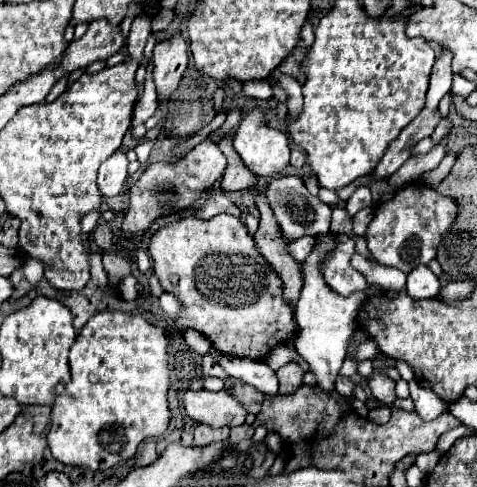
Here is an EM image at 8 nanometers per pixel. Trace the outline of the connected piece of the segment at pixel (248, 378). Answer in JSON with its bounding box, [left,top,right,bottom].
[211,349,277,395]

